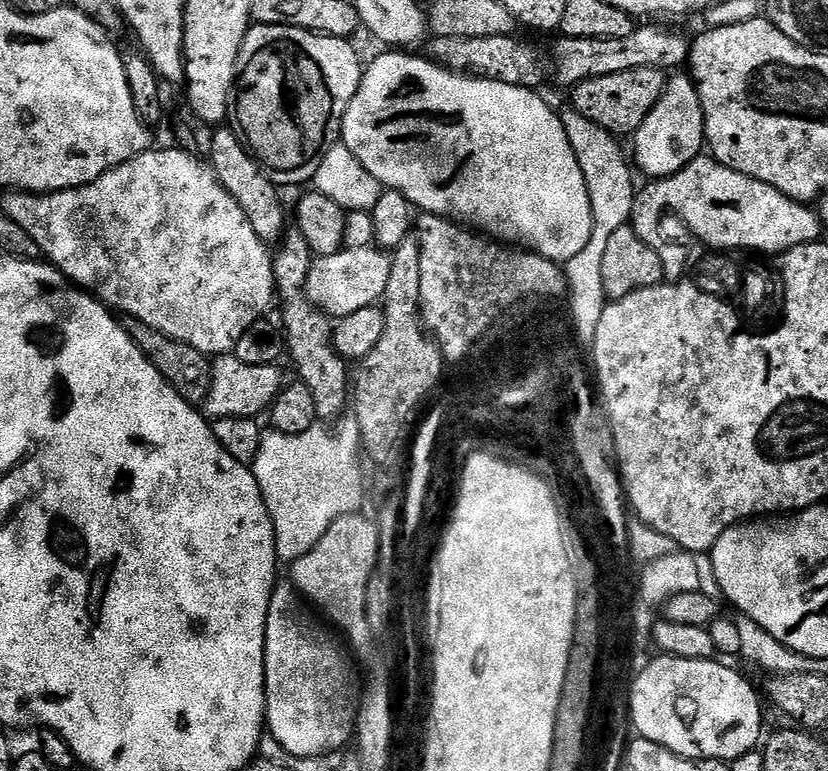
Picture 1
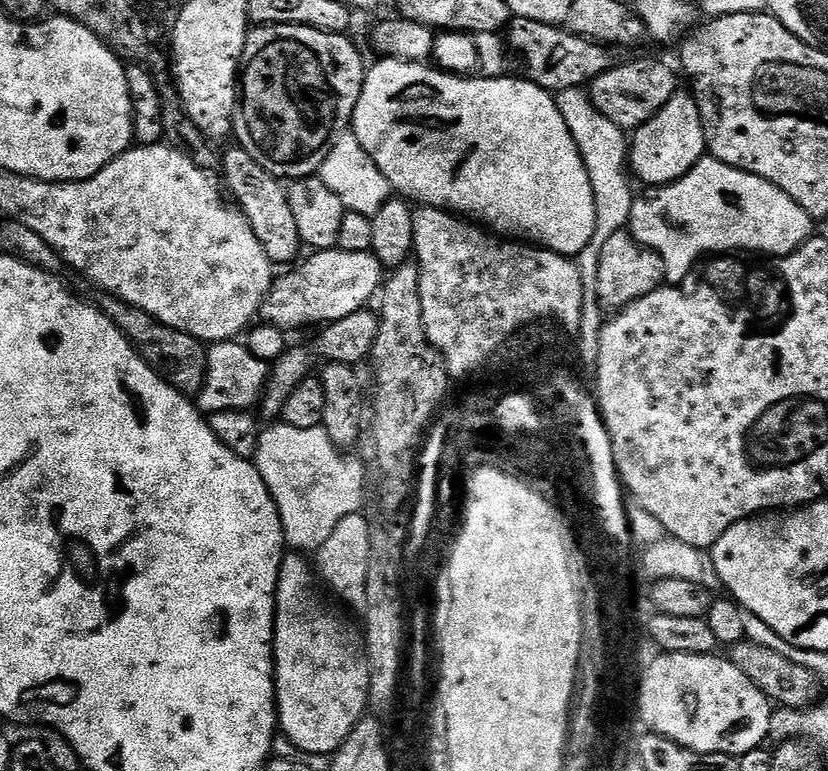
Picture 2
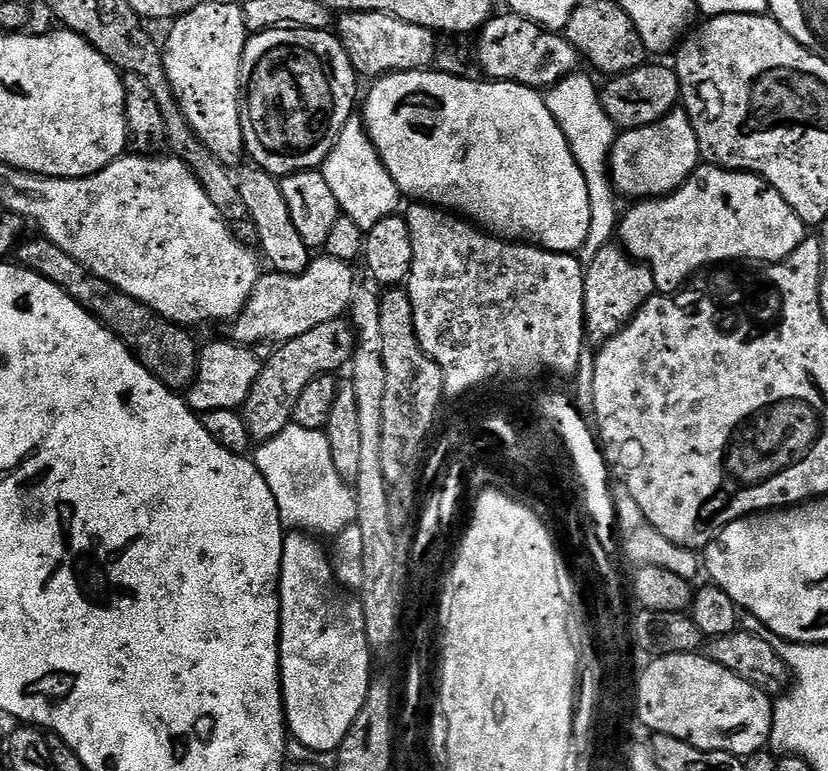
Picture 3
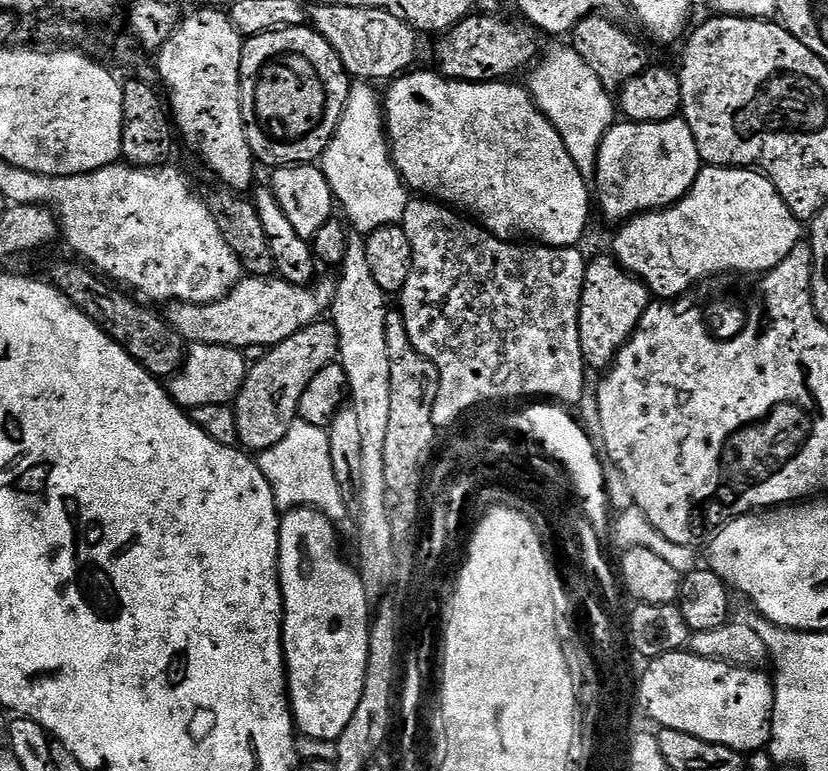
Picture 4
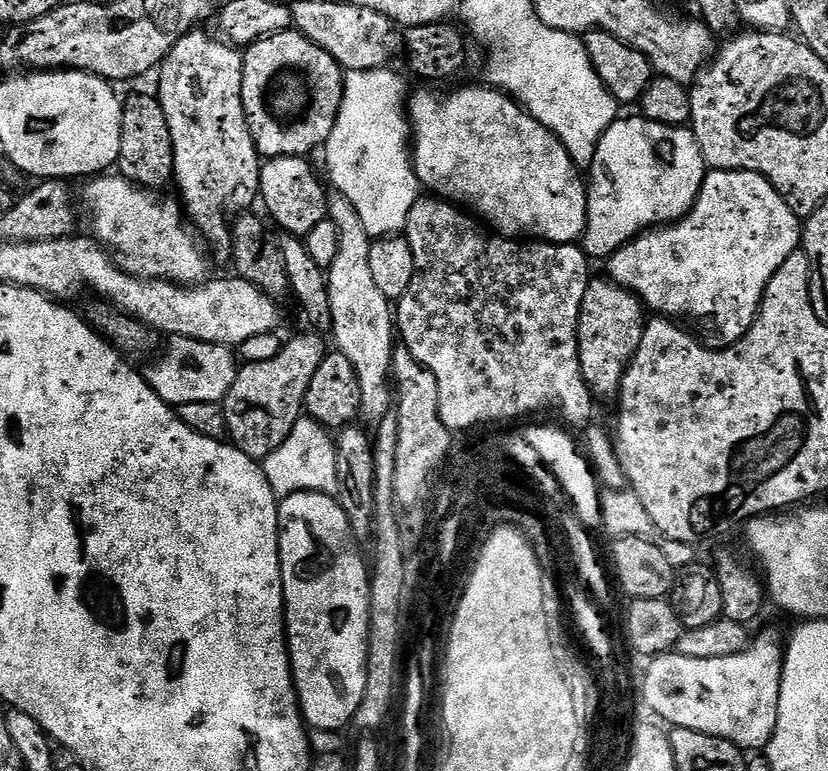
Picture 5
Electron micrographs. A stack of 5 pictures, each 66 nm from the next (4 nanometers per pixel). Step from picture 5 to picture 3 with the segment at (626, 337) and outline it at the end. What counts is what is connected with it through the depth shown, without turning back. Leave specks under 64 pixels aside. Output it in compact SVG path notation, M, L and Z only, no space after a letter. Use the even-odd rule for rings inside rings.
M607 244L584 269L584 331L587 339L600 346L629 324L651 296L657 295L654 274L617 245Z

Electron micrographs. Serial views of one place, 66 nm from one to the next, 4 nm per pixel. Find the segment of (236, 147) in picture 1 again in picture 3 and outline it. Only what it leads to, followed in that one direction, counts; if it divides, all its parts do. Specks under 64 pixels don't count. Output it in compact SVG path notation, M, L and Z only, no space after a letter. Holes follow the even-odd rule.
M247 166L248 168L241 167L238 172L238 179L236 185L238 186L238 194L242 194L242 203L246 205L246 210L248 211L248 217L254 222L254 226L256 227L256 239L255 243L257 245L260 244L259 251L262 253L264 251L264 256L268 259L268 268L273 272L281 272L282 274L286 274L287 276L297 276L298 274L302 274L308 269L308 265L312 263L314 256L310 249L306 246L306 242L302 242L302 238L298 235L298 229L294 226L293 220L290 219L290 209L286 206L286 198L282 198L282 190L280 189L280 180L275 176L271 176L269 172L263 172L261 168L257 168L255 166Z

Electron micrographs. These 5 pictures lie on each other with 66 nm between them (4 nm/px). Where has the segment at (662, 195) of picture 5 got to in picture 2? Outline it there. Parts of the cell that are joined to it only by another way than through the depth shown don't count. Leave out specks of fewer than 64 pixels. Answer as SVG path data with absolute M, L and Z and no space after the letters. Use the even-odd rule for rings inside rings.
M680 90L670 102L666 102L666 106L662 106L662 110L658 110L658 114L654 114L654 118L650 118L650 122L635 129L630 140L628 162L631 175L637 181L640 179L644 186L659 186L673 184L682 178L705 155L704 127L696 100L687 91Z

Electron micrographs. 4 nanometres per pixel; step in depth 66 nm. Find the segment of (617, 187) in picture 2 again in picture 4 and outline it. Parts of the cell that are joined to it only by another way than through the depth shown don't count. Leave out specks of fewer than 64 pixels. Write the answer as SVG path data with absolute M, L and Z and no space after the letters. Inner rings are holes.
M571 46L552 48L547 52L548 49L539 63L527 73L526 91L540 107L540 113L550 121L554 130L558 130L580 173L585 178L595 177L602 138L610 131L618 116L613 93L604 88L602 82L598 82L598 74L594 74L594 70L590 70L590 66L578 58Z

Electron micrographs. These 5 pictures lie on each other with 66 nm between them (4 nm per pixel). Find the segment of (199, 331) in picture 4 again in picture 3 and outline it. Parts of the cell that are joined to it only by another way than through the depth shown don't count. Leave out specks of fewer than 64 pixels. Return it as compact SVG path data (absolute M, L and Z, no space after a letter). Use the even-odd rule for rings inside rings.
M327 254L313 259L308 269L297 276L287 276L281 272L269 271L261 275L254 286L246 306L231 321L231 339L245 346L257 346L267 340L283 342L293 340L322 322L339 320L349 311L349 305L358 291L352 264L335 260Z

